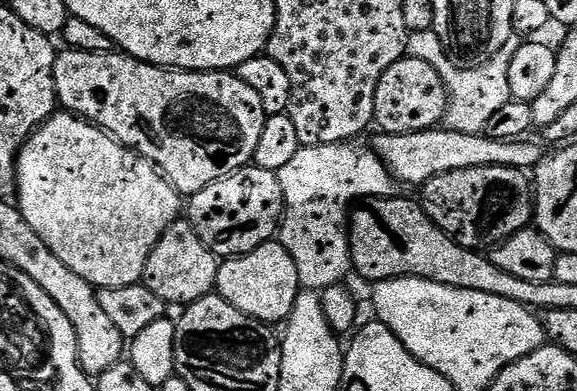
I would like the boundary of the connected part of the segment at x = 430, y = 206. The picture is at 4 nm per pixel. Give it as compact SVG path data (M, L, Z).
M506 166L463 168L435 176L419 190L427 216L463 248L482 252L526 229L535 218L535 199L530 175Z

